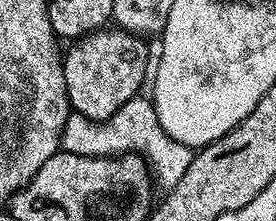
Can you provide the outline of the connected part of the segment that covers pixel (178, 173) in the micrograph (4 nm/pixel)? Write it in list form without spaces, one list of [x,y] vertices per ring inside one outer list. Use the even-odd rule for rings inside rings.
[[[135,97],[124,101],[116,113],[107,119],[94,122],[75,114],[62,130],[62,147],[77,155],[124,155],[133,153],[146,160],[155,184],[162,189],[169,189],[184,177],[192,158],[191,148],[180,141],[168,137],[156,117],[156,109],[149,98]]]

